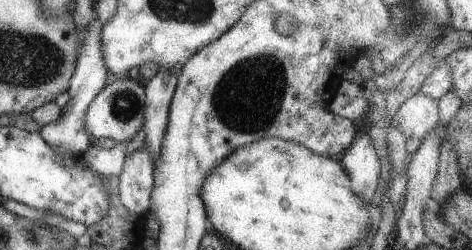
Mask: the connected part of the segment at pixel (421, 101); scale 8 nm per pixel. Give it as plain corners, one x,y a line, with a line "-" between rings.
421,90
406,99
394,113
399,130
407,138
418,138
422,141
440,123
438,99

